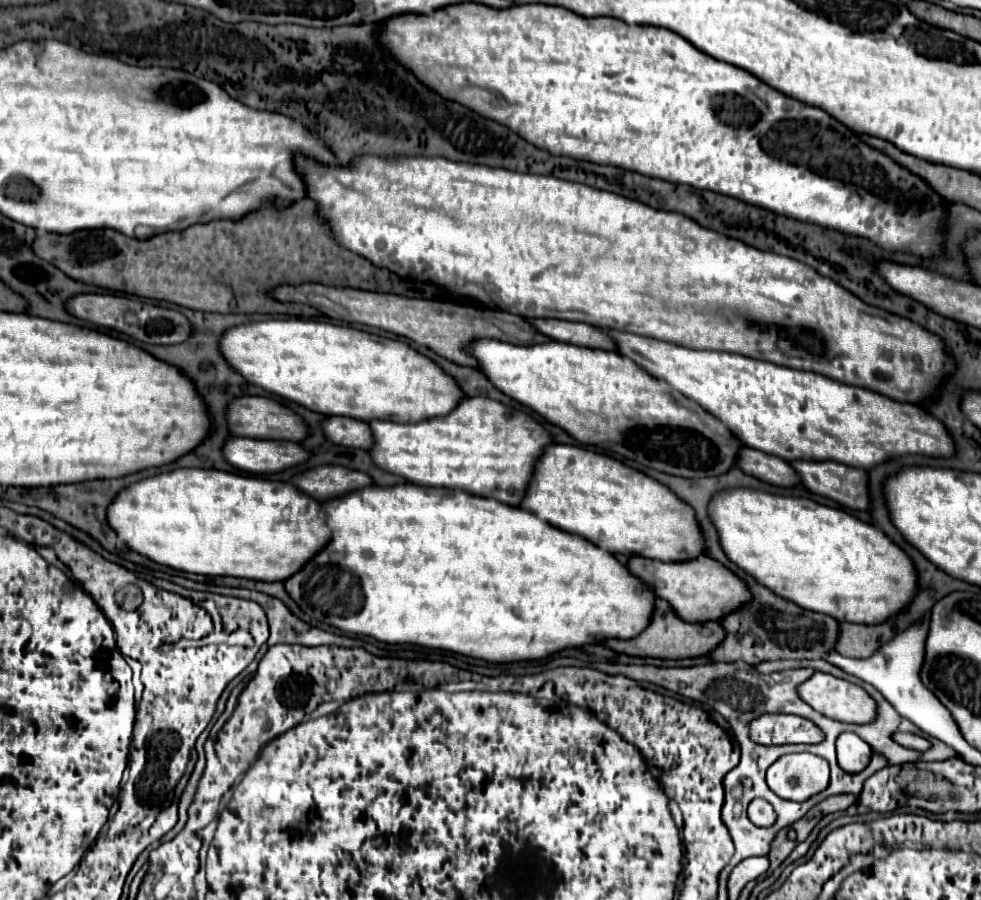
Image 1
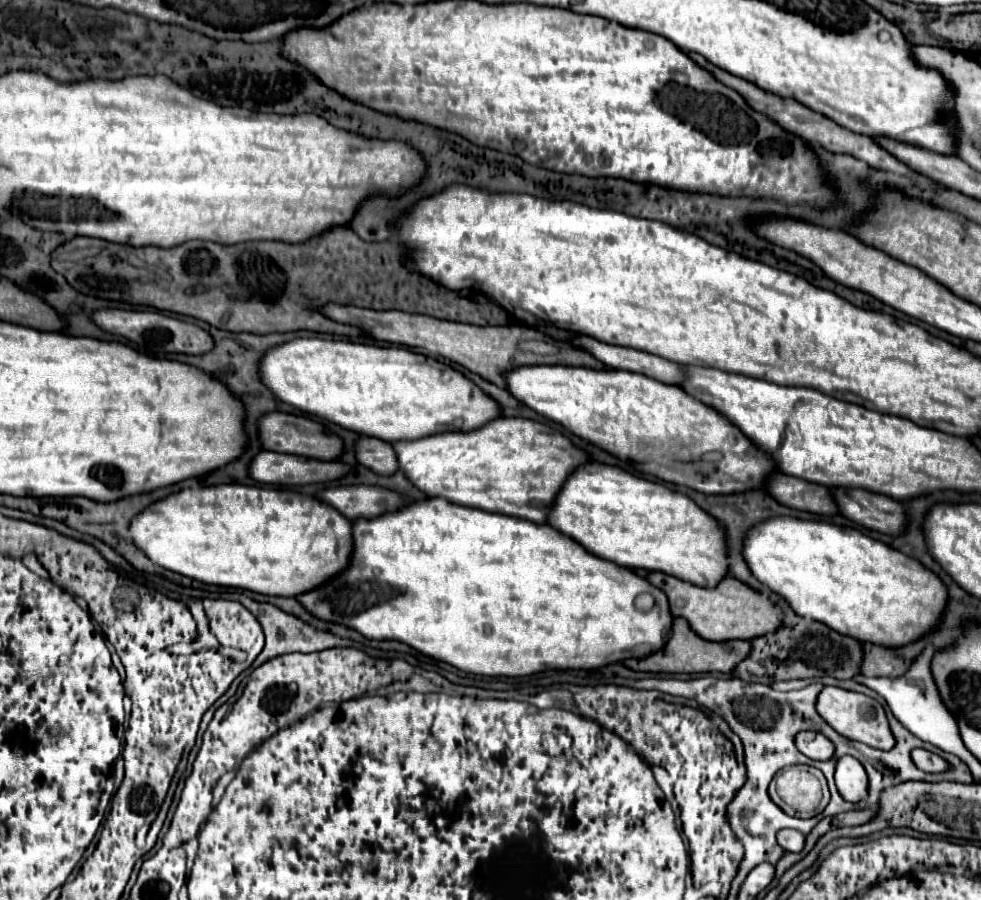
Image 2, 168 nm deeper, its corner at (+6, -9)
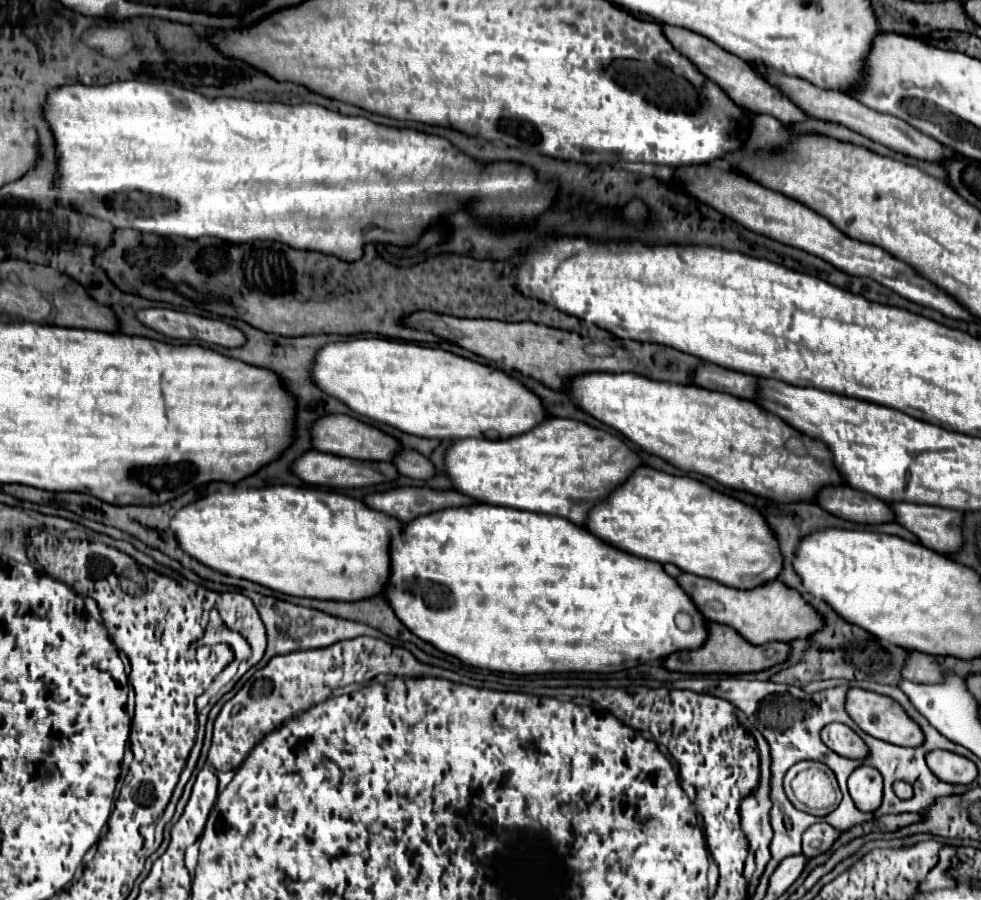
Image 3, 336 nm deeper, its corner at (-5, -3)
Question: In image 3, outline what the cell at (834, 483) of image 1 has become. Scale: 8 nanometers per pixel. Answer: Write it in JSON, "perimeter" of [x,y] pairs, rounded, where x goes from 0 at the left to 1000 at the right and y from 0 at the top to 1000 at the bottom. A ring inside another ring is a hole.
{"perimeter":[[[906,559],[912,566],[912,579],[937,597],[939,606],[955,614],[971,614],[980,608],[980,570],[961,563],[937,561],[937,559]]]}

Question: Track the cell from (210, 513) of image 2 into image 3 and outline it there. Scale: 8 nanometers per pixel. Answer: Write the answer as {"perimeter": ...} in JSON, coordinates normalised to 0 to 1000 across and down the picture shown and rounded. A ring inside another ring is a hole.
{"perimeter":[[[280,539],[213,548],[211,552],[180,566],[172,577],[172,588],[187,614],[227,639],[252,643],[301,663],[366,668],[380,663],[390,654],[390,648],[397,641],[397,603],[407,592],[409,581],[341,546]]]}

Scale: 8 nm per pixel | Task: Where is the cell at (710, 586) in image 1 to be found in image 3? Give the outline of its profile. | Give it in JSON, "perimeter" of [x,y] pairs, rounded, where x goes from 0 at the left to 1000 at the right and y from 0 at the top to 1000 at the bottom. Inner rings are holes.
{"perimeter":[[[694,637],[690,641],[690,648],[704,663],[710,679],[721,690],[733,690],[737,694],[745,694],[757,710],[766,712],[768,717],[778,717],[784,712],[802,714],[808,710],[817,710],[831,703],[839,694],[835,681],[825,670],[821,670],[817,661],[792,643],[782,646],[768,654],[749,654],[719,641]]]}

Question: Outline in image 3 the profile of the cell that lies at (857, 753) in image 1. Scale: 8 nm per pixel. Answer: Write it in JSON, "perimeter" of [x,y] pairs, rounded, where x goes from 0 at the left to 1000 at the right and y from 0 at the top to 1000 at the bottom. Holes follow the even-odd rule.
{"perimeter":[[[876,850],[865,863],[865,881],[878,901],[892,901],[900,886],[900,863],[888,850]]]}

